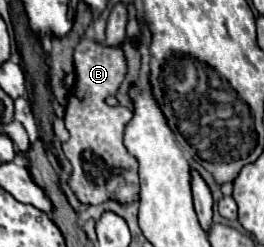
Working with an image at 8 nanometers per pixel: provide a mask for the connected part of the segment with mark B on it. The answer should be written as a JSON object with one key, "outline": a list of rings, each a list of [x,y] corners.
{"outline":[[[84,35],[74,49],[74,69],[76,85],[70,91],[64,117],[70,139],[62,143],[64,155],[72,165],[68,185],[84,205],[106,203],[108,199],[116,199],[120,203],[134,201],[138,197],[138,163],[122,143],[124,127],[132,119],[132,111],[126,107],[106,105],[106,97],[116,93],[126,75],[122,49],[94,43]]]}

